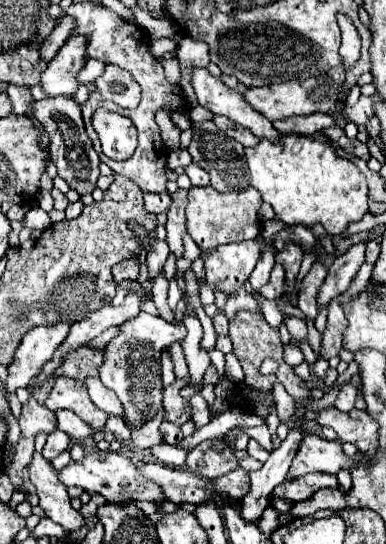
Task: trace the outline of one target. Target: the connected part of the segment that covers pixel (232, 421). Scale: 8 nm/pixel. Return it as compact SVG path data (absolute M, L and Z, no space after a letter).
M232 408L232 410L224 410L222 414L218 414L218 416L214 416L206 426L202 426L202 428L198 428L192 436L188 436L188 438L184 438L182 442L180 442L180 446L182 448L186 448L186 450L192 450L194 446L198 446L200 442L204 442L204 440L208 440L208 438L222 438L228 430L232 430L232 428L242 428L242 426L262 426L266 420L262 420L262 418L258 418L258 416L254 416L252 418L252 414L242 414L238 408Z

